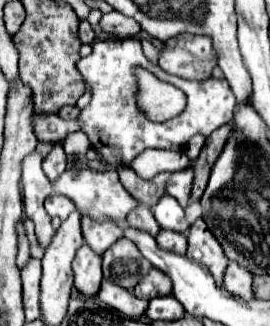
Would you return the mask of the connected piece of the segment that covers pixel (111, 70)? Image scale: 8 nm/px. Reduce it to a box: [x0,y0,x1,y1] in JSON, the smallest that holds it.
[78,37,236,169]

